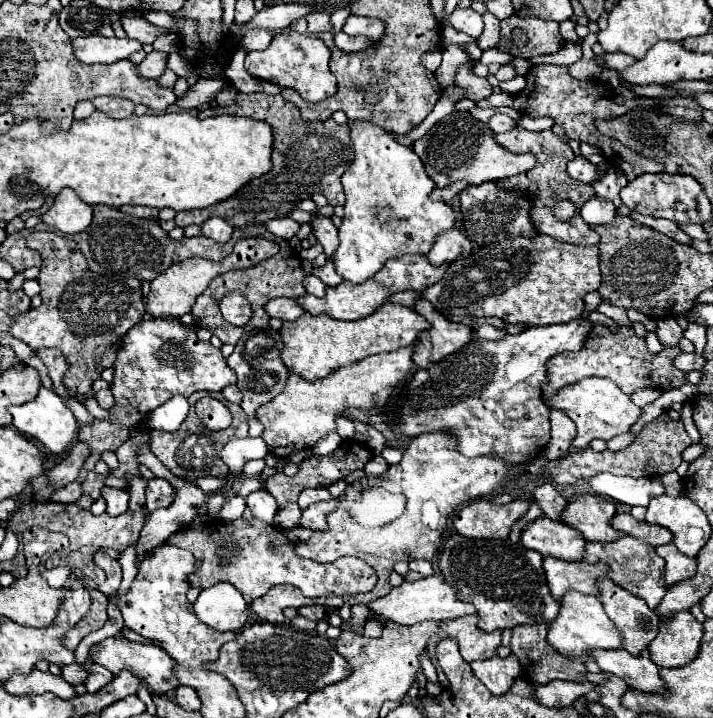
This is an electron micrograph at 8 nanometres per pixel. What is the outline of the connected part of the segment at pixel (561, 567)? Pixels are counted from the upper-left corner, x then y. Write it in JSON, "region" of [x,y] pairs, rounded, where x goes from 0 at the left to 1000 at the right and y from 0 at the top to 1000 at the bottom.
{"region":[[[763,776],[766,809],[771,826],[780,837],[785,837],[797,823],[813,823],[822,829],[842,829],[839,806],[853,804],[853,787],[827,787],[827,784],[799,784],[783,781],[780,776]]]}

